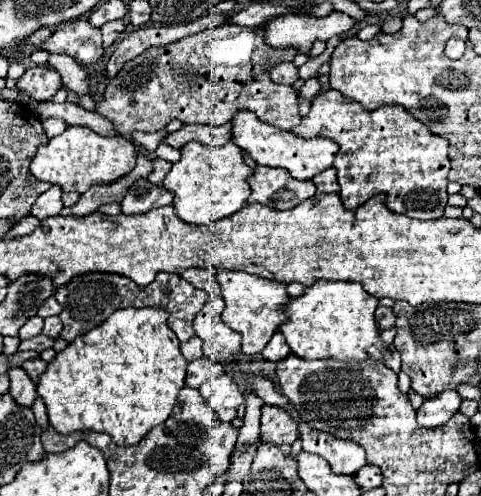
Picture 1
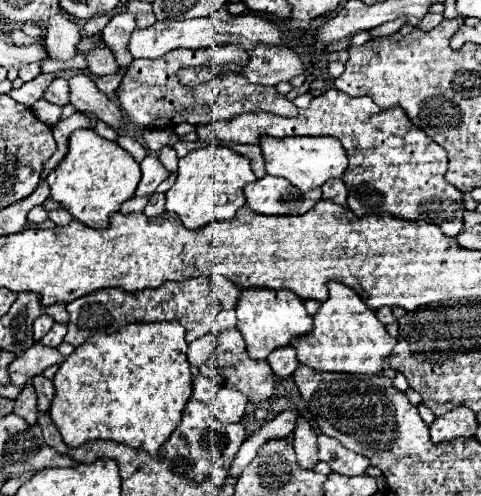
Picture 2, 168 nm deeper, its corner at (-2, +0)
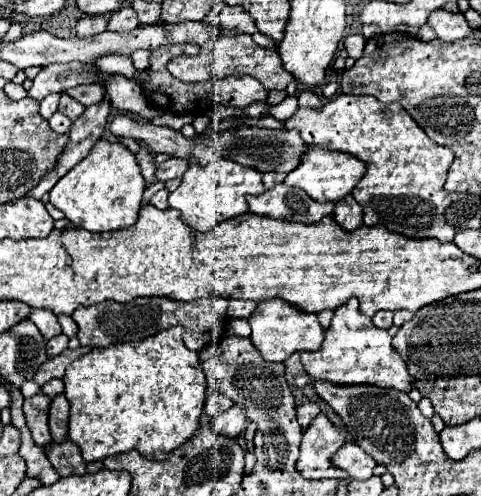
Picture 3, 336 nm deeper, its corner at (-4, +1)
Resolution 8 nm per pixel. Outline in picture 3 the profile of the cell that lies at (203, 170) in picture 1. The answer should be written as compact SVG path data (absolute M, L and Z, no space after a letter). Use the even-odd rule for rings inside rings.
M190 159L188 171L182 175L182 185L170 193L168 203L172 209L180 211L180 219L192 227L194 231L208 233L220 221L232 219L248 211L246 195L260 195L264 191L260 171L252 171L252 167L240 167L230 159L216 159L206 167L198 165L196 159Z

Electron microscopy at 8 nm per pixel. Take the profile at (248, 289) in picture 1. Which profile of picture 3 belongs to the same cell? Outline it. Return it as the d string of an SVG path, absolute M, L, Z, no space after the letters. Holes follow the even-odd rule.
M284 299L260 301L254 315L248 317L248 323L252 327L250 339L266 361L284 361L296 351L316 351L316 347L320 347L324 339L324 329L318 323L316 315L296 311L294 307L288 307Z

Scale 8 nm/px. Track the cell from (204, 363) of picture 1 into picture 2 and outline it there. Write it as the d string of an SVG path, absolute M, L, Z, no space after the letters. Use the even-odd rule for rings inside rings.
M196 376L194 378L194 394L192 394L192 398L194 400L202 400L204 404L210 404L216 398L220 388L222 386L216 380L206 378L206 376Z

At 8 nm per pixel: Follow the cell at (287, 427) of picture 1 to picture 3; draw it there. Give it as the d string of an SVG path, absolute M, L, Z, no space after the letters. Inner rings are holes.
M320 413L310 427L302 435L302 445L300 445L300 457L298 457L298 471L306 479L350 479L344 471L336 469L332 465L332 455L338 447L342 447L348 441L346 433L336 429L330 419Z

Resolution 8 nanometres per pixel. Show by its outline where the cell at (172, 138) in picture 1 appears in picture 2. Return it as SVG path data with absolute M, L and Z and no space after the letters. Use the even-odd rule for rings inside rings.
M332 88L316 96L306 110L298 110L294 118L282 118L270 112L240 114L230 120L216 120L196 126L198 138L216 142L256 144L260 136L334 136L348 152L350 164L344 174L348 190L348 208L358 216L390 214L402 220L424 220L442 228L446 236L458 236L464 226L464 194L444 180L448 156L442 146L416 128L402 108L382 110L370 96L350 98Z

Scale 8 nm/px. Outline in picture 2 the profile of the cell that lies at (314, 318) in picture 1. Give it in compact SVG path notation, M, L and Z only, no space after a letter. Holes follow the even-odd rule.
M330 282L330 298L320 306L314 316L314 330L292 342L298 352L300 364L318 372L348 372L348 374L384 374L394 378L388 358L396 346L376 314L362 304L362 298L344 284Z

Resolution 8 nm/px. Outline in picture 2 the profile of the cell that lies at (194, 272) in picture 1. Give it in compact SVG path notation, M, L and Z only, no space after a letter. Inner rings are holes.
M212 276L210 278L210 290L216 294L216 298L222 302L224 310L232 310L238 304L240 292L236 284L230 284L230 280L226 280L224 276Z

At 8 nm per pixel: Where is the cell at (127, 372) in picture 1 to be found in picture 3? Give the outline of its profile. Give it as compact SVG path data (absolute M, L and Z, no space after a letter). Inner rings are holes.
M176 325L142 341L96 347L66 367L64 395L70 403L68 439L80 447L84 461L100 461L132 449L140 451L146 459L164 461L172 449L192 437L198 427L208 385L198 353L186 349L182 333L184 327Z

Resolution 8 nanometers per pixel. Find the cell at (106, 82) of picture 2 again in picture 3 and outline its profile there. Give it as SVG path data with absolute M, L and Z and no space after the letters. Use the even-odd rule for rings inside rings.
M90 83L90 85L80 85L80 87L72 87L66 91L70 97L74 97L76 101L80 101L82 105L92 105L104 99L104 87L100 83Z

